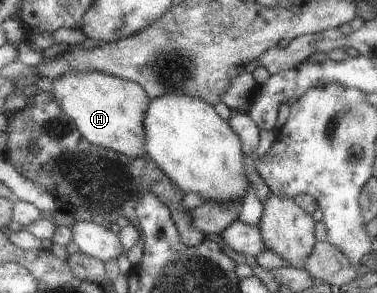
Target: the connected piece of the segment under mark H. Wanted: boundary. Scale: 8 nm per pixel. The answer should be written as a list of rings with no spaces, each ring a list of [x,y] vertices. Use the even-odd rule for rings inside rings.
[[[102,71],[66,73],[53,81],[53,95],[65,117],[90,143],[138,159],[150,157],[146,151],[146,111],[151,99],[138,82]]]

